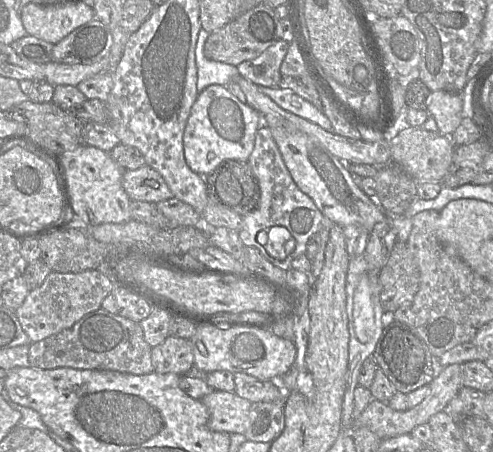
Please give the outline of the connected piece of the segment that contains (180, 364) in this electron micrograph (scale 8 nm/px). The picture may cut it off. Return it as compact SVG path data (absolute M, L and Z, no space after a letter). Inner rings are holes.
M168 336L163 343L151 349L154 372L186 375L194 366L190 339Z

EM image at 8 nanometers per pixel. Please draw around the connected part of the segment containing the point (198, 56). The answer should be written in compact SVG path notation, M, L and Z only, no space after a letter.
M203 28L198 33L195 47L195 62L197 68L197 92L202 92L209 85L222 85L236 81L240 76L236 66L210 60L204 55L204 44L209 33Z

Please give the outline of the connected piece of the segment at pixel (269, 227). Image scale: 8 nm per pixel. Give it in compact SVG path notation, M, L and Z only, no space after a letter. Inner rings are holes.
M264 123L255 134L254 148L248 163L260 188L258 207L242 216L239 238L244 246L254 247L271 264L287 271L291 261L305 254L309 238L319 232L323 214L313 200L303 193L293 181L270 127Z

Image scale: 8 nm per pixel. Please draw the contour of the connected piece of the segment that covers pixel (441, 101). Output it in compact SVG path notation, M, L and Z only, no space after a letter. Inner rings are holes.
M432 91L427 98L428 112L434 117L439 133L451 136L460 125L463 101L461 93Z

